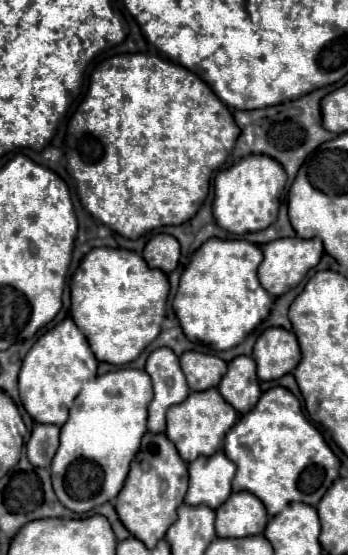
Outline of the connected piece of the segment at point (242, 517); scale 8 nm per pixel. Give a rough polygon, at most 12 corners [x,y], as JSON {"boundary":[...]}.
{"boundary":[[233,492],[219,508],[221,538],[261,534],[263,502],[251,492]]}

